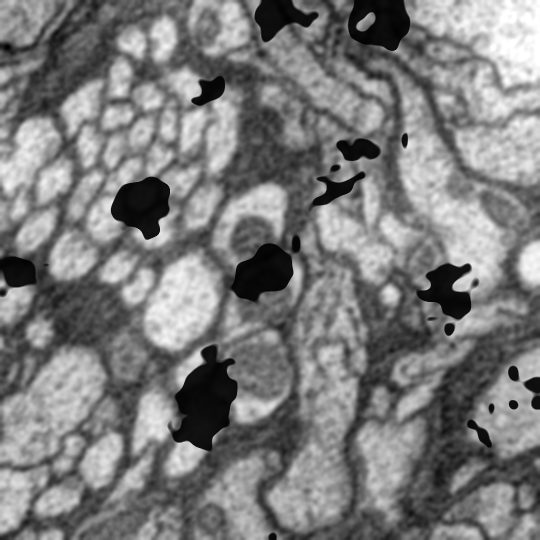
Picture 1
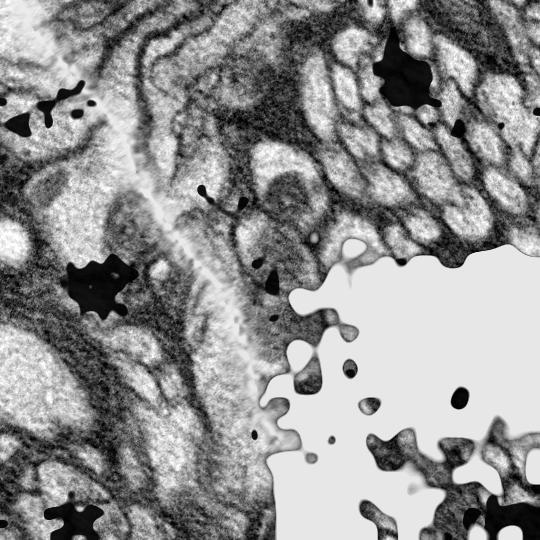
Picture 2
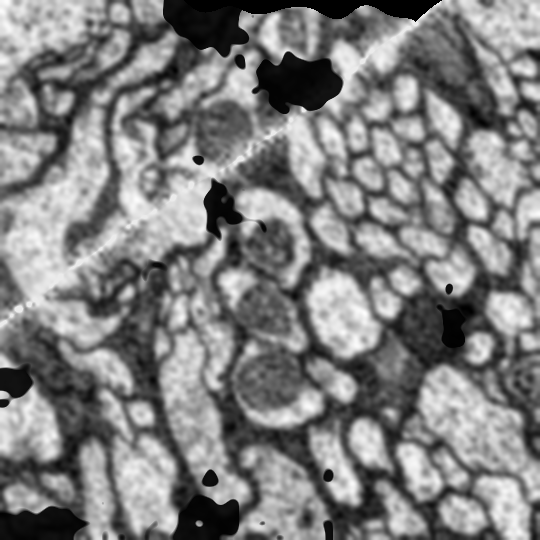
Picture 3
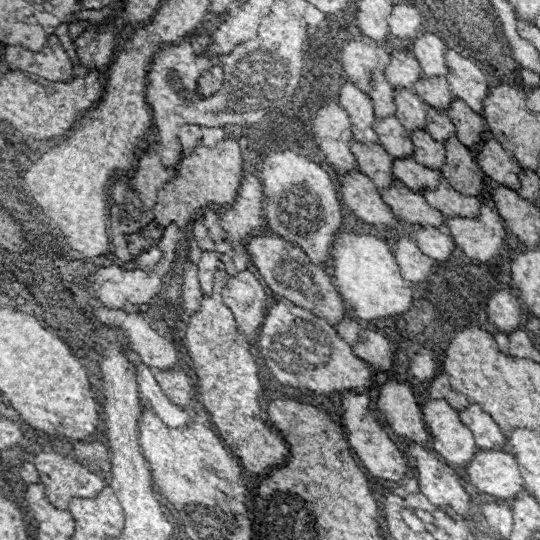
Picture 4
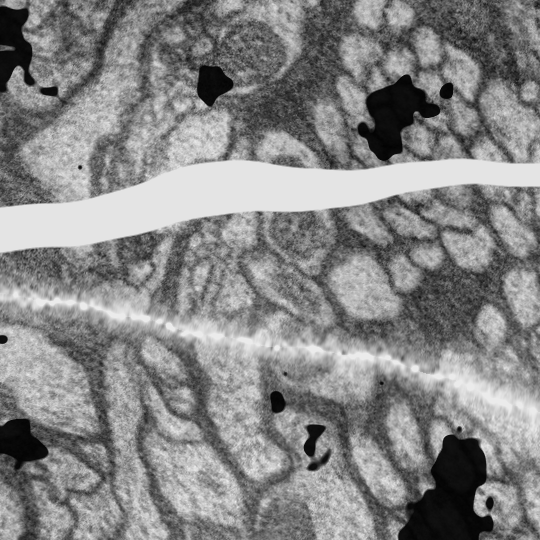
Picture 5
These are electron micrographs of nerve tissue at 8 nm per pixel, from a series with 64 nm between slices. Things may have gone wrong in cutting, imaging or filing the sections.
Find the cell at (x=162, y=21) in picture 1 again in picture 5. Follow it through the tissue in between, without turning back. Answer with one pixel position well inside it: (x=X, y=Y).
(x=367, y=11)

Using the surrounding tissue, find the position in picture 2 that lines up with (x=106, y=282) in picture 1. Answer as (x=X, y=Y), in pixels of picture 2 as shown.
(x=432, y=238)

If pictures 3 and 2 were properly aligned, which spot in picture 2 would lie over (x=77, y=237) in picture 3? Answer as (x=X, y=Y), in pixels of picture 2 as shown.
(x=122, y=199)

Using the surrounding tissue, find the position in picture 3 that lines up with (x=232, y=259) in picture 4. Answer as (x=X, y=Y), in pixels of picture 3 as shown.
(x=207, y=295)

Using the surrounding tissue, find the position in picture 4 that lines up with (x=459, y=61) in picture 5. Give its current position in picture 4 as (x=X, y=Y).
(x=465, y=72)

